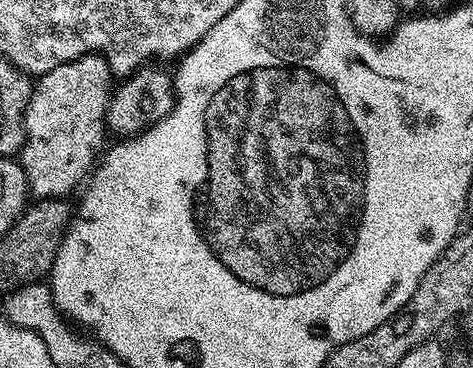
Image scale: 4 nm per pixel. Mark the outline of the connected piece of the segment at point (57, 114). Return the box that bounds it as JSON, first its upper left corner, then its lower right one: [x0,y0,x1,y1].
[19,54,114,199]

